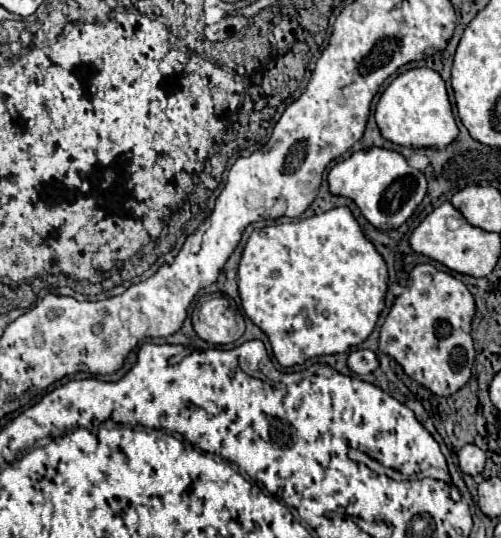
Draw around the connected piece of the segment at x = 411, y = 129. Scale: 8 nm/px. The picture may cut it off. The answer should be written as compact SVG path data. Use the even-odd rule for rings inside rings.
M412 68L396 76L382 92L374 118L388 142L406 148L444 148L458 134L444 80L430 68Z

